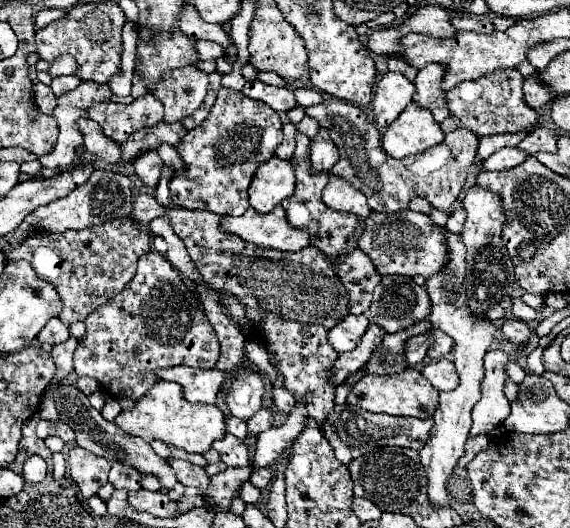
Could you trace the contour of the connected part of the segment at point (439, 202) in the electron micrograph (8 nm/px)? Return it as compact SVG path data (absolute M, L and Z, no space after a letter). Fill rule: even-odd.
M326 95L322 103L306 107L306 115L328 129L330 139L340 151L340 159L332 167L332 173L338 177L346 177L346 181L362 191L368 199L370 209L374 211L402 211L412 197L422 197L436 209L450 213L452 203L458 199L464 187L468 169L470 165L474 165L478 149L478 137L470 129L456 129L444 137L442 145L434 145L422 153L404 159L394 159L382 153L380 131L356 105Z

